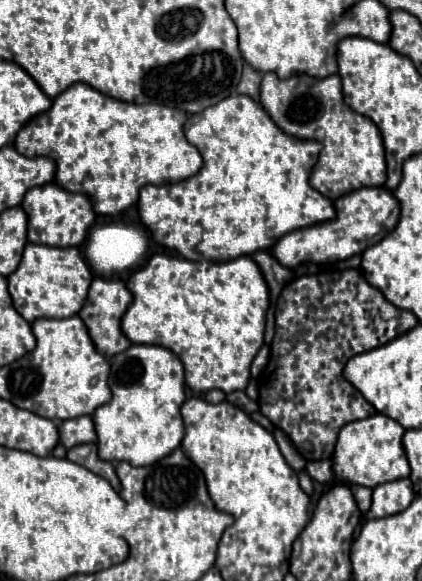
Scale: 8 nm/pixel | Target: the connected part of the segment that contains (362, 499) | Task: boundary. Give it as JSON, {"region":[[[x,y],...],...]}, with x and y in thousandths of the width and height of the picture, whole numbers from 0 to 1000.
{"region":[[[829,836],[839,847],[839,857],[858,878],[858,888],[872,881],[877,874],[877,854],[882,854],[882,840],[863,840],[863,836]]]}

